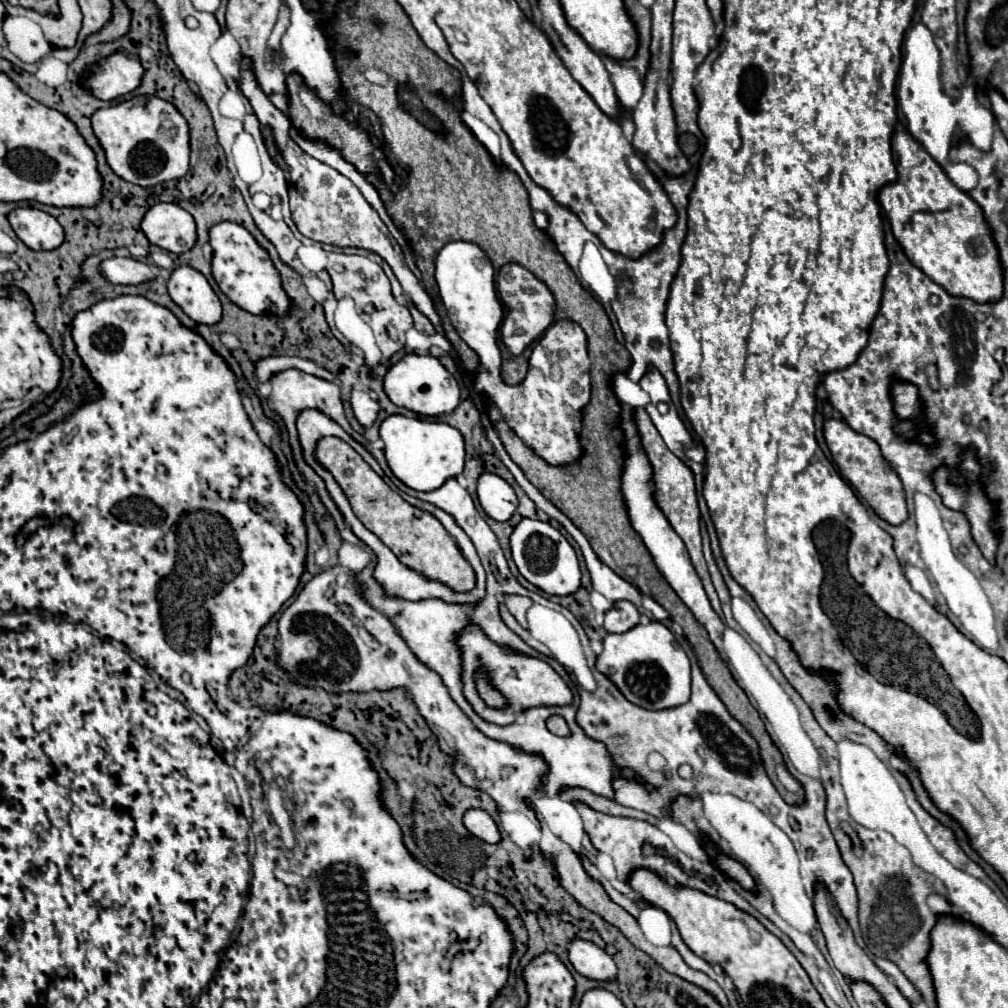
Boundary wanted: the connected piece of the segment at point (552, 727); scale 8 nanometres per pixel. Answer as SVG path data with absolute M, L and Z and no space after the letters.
M552 715L552 717L546 721L546 727L548 727L548 731L550 731L550 733L560 735L560 737L566 737L566 735L570 733L570 729L568 729L566 721L564 721L560 715Z

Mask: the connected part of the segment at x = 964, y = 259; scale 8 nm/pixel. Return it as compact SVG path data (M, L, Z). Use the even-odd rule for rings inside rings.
M896 131L892 135L892 159L898 171L898 179L880 189L878 201L886 217L890 219L894 237L902 245L906 257L918 269L922 269L934 283L942 285L950 295L970 297L980 303L1000 299L1002 297L1000 255L978 203L948 179L944 169L928 155L928 151L908 131Z

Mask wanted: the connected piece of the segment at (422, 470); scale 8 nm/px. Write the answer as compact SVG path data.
M390 415L382 421L380 425L380 439L384 441L384 455L386 461L392 469L392 473L410 489L416 491L434 491L446 483L446 479L456 477L464 469L464 439L458 429L446 425L446 423L436 423L428 419L418 419L418 417L404 417L404 415Z

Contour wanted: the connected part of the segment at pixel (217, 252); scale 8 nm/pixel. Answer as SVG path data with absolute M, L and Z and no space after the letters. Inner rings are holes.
M222 221L210 229L212 245L212 275L220 291L238 307L252 315L286 315L290 299L286 297L280 275L274 269L268 253L254 241L254 237L238 223Z

